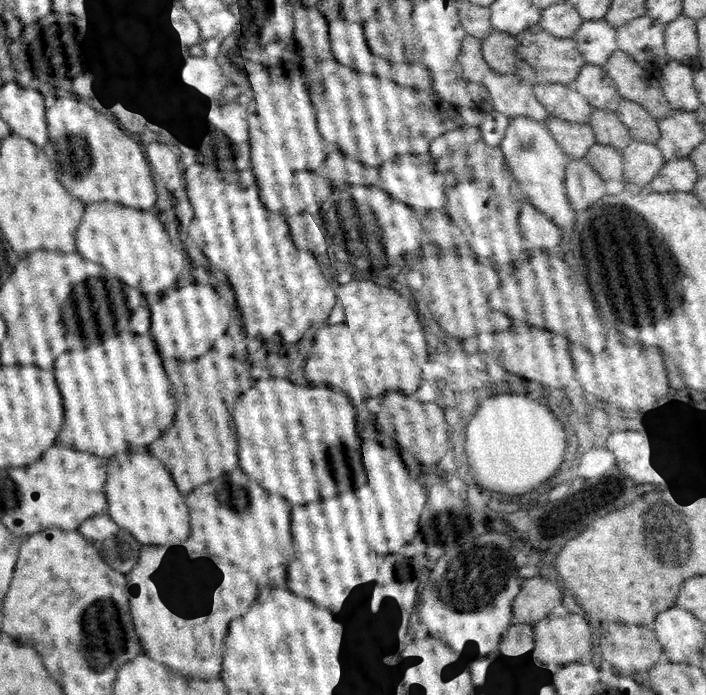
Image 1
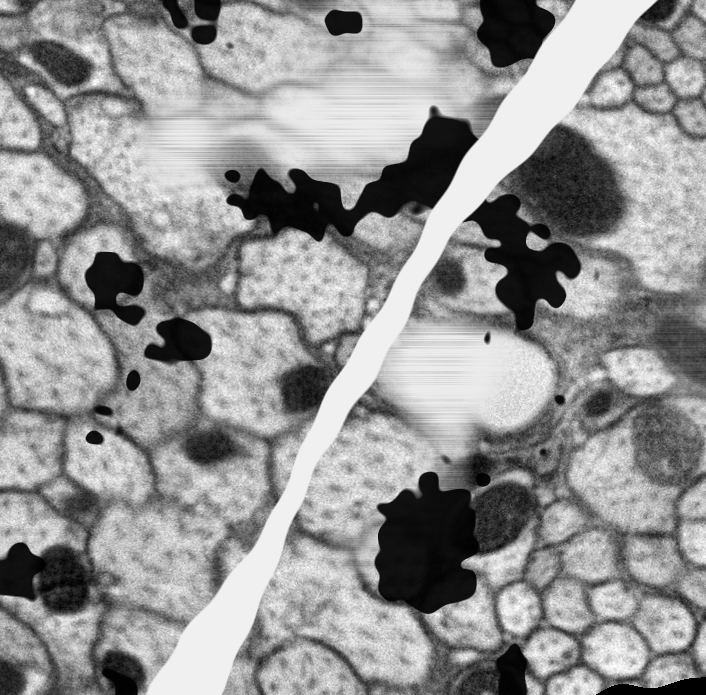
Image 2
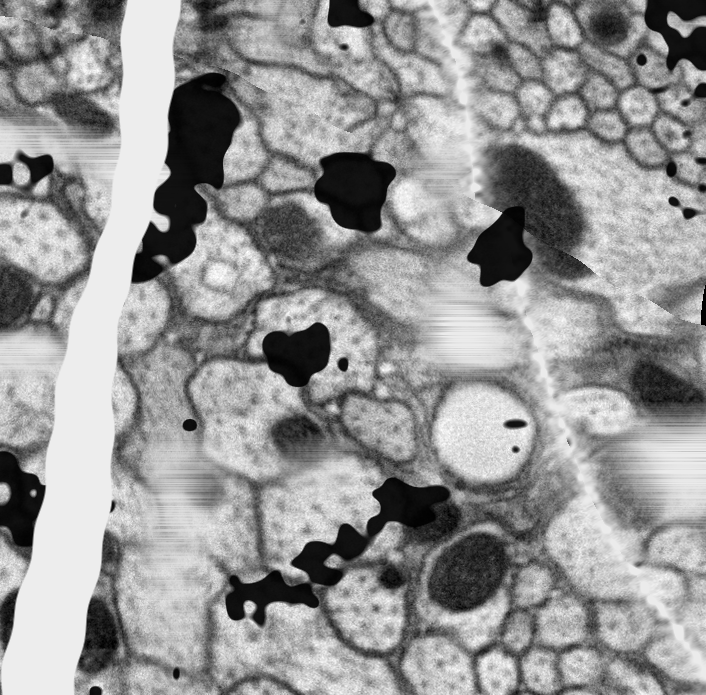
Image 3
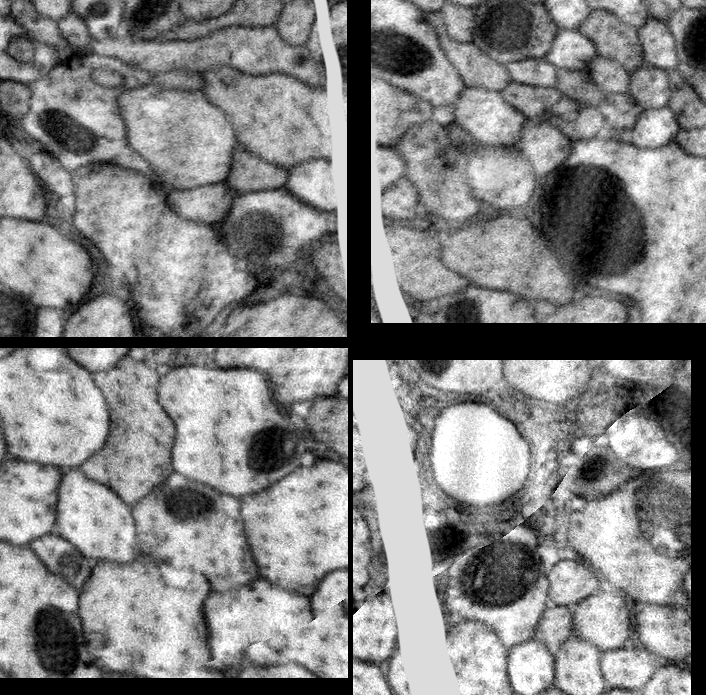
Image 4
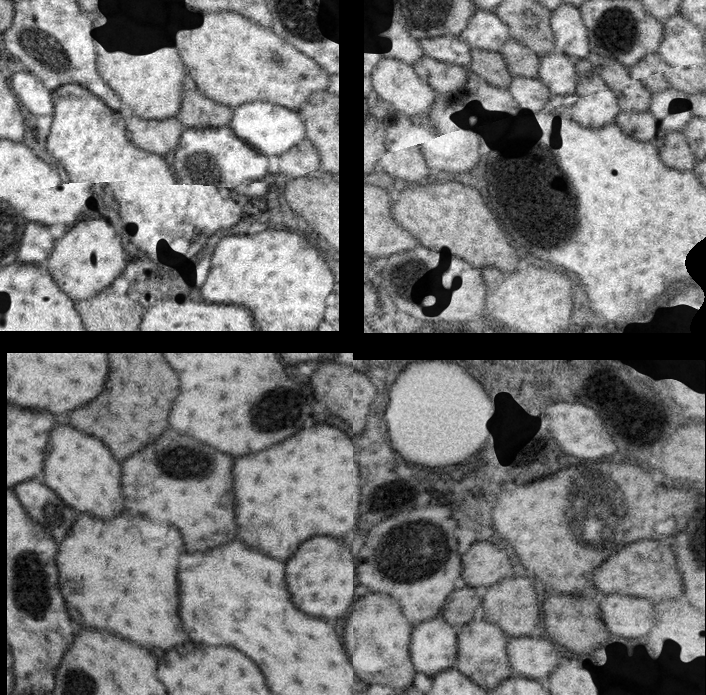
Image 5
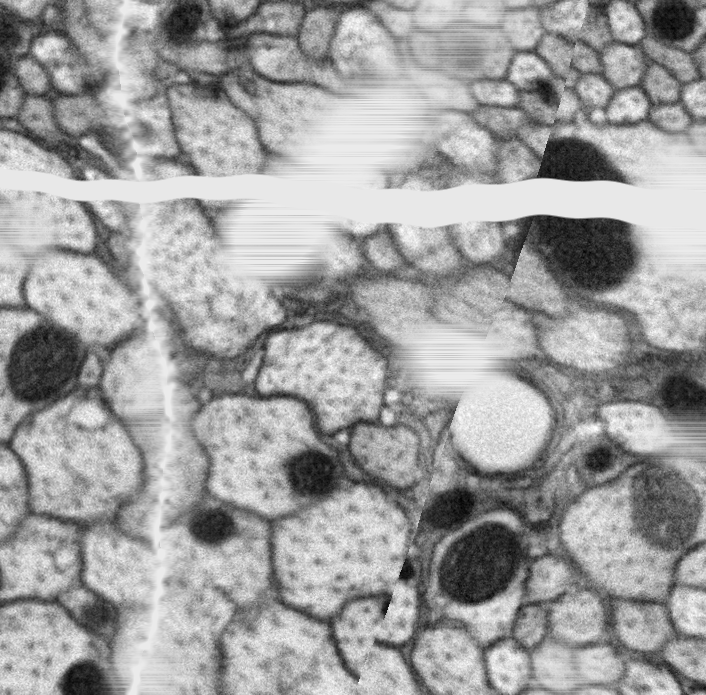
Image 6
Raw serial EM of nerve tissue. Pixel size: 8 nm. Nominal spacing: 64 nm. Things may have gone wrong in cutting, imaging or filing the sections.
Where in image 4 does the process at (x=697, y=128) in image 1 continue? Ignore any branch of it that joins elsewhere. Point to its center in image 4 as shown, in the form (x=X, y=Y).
(x=649, y=87)

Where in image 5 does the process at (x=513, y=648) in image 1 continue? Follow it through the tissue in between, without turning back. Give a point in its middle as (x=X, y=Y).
(x=458, y=610)

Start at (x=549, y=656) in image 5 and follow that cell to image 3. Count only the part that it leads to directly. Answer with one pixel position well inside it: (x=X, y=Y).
(x=576, y=667)

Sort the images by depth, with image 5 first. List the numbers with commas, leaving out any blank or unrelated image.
5, 4, 2, 6, 3, 1

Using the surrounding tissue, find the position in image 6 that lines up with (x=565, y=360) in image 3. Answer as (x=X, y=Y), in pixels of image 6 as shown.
(x=599, y=374)

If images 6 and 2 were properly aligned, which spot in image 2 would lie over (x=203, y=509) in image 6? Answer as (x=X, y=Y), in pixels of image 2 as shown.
(x=195, y=425)

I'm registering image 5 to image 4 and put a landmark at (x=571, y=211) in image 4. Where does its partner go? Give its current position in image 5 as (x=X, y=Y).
(x=516, y=185)

